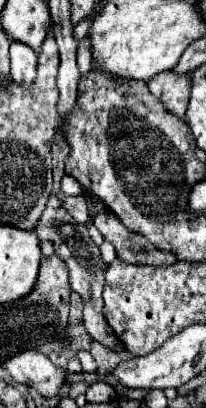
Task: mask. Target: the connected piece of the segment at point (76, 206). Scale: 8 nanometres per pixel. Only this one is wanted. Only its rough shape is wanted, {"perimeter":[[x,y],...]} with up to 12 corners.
{"perimeter":[[82,195],[62,199],[66,211],[77,223],[88,220],[88,205]]}

